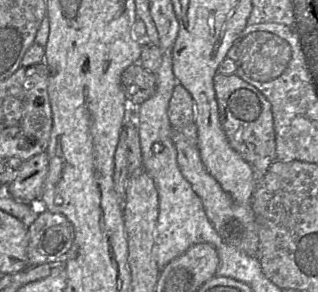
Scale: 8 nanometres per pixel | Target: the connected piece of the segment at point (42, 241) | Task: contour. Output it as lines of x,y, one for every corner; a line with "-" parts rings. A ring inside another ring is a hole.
48,210
39,214
28,227
29,266
64,258
73,240
74,228
65,216

